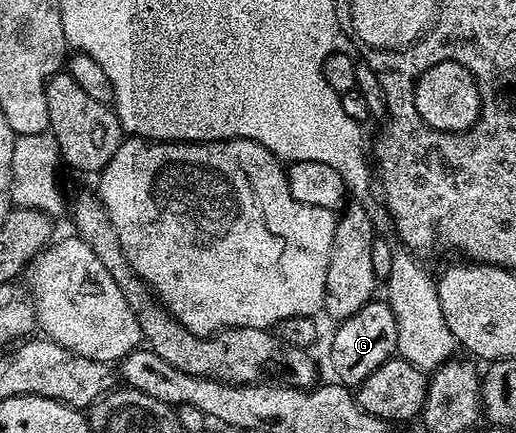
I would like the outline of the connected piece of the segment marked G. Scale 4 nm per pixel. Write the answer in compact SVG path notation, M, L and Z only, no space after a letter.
M386 301L366 304L354 317L343 320L337 327L340 328L332 335L332 367L336 370L335 378L349 389L355 389L365 383L382 364L397 354L398 321L394 321L394 313Z

